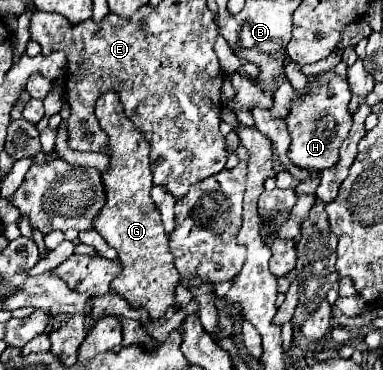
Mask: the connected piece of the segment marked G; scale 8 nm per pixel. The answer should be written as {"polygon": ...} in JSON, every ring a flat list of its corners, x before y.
{"polygon":[[114,90,102,94,96,102,96,118,108,134,110,168,102,174,106,190,106,206,100,210,94,228,118,252,124,270,110,284,112,292,122,296,132,308,146,310,152,322,158,322,174,304,174,290,180,274,174,268,174,256,168,248,168,234,164,230,160,210,150,198,152,172,148,162,150,144,144,134,124,114,118,94]]}

